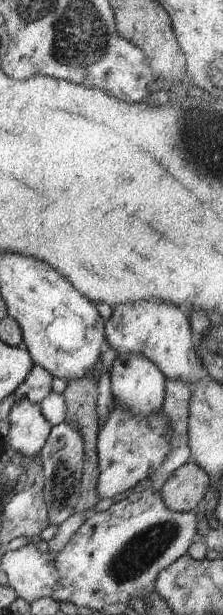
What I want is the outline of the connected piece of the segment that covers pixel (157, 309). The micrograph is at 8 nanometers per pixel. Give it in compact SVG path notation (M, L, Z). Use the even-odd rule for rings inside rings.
M137 300L136 302L119 304L113 307L111 315L104 320L104 338L109 347L117 354L128 354L135 352L143 354L150 362L153 362L169 379L182 379L189 385L189 375L193 368L201 365L200 359L195 351L194 335L190 331L188 317L183 309L159 302L157 300Z

